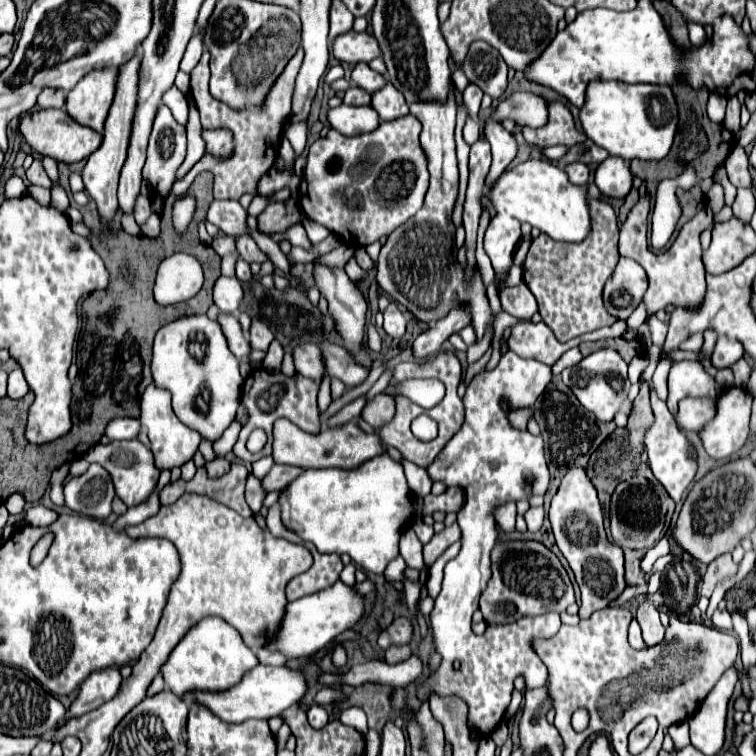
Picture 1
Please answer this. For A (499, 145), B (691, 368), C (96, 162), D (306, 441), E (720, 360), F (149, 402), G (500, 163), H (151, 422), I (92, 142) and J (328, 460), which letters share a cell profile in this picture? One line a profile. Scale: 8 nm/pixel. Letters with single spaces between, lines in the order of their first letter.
A G
B
C
D J
E
F H
I

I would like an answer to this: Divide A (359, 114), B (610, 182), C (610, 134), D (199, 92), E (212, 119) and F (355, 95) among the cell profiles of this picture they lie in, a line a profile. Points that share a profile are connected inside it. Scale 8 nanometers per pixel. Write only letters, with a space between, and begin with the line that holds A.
A
B
C
D E
F

